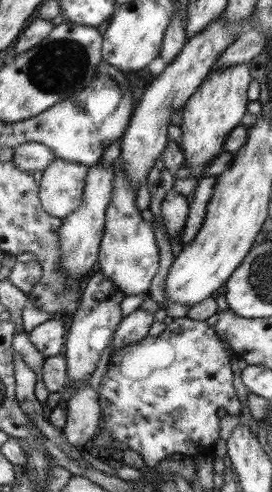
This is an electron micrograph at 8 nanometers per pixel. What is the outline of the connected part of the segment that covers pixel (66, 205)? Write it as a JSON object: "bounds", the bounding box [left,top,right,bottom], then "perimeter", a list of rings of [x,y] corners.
{"bounds":[38,160,87,219],"perimeter":[[[52,160],[42,170],[38,199],[50,217],[62,219],[72,213],[82,201],[87,167],[64,160]]]}

